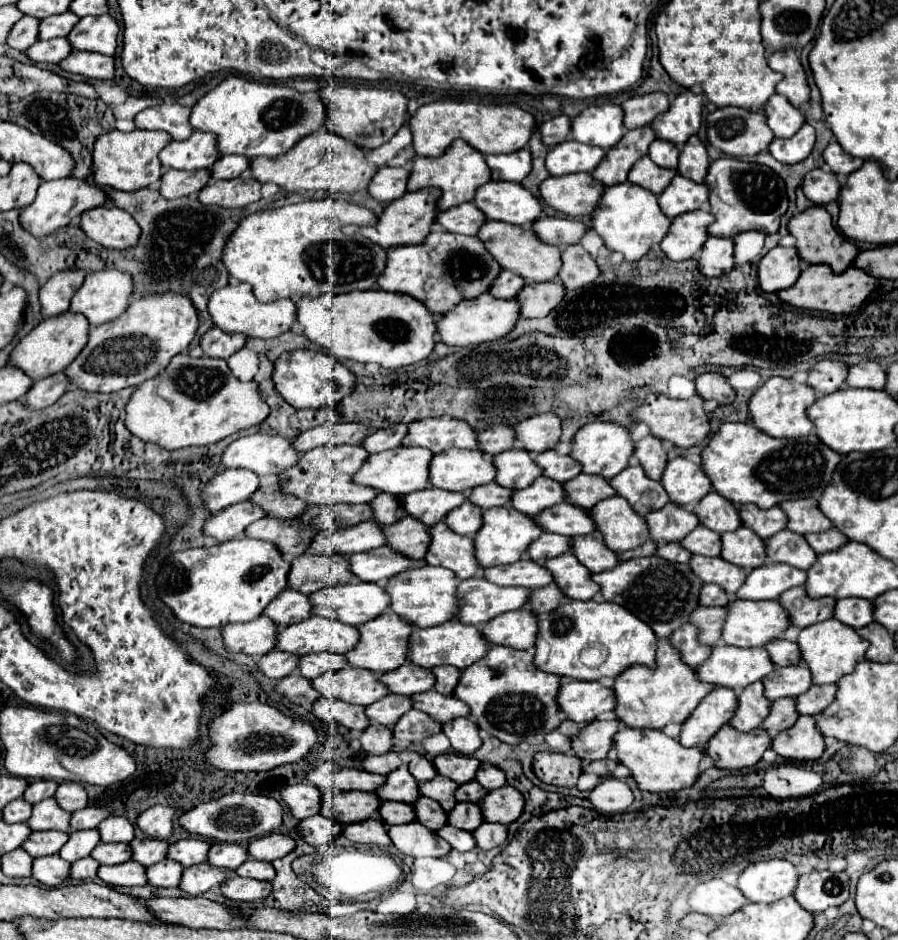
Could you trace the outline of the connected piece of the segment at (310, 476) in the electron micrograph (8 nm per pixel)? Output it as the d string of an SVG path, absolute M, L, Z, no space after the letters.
M340 445L340 447L316 447L300 455L298 463L290 471L276 475L280 491L286 495L302 499L306 505L338 505L338 503L370 503L378 491L370 487L356 487L352 475L368 459L368 453L360 445Z

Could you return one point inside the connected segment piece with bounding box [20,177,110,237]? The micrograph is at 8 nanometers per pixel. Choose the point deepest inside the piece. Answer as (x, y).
(56, 200)

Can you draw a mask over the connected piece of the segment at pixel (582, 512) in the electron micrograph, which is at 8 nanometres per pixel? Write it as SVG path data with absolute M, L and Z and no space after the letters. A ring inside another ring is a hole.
M568 501L558 503L558 507L548 507L534 519L536 519L538 527L542 527L542 531L558 533L558 535L566 535L566 537L588 535L588 533L596 531L594 521L588 515L588 511L582 507L574 507Z

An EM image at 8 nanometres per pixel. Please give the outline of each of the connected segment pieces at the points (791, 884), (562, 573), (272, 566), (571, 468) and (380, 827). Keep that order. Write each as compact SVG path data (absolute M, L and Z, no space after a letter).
M768 859L768 861L758 861L748 865L738 879L738 889L744 893L744 897L748 901L754 903L774 903L778 899L790 897L794 895L794 887L798 885L798 873L796 867L792 863L788 863L786 859Z
M572 553L548 559L544 563L546 569L554 575L554 583L562 587L562 593L568 599L592 599L598 593L598 587L592 581L592 573L578 563Z
M244 537L214 547L196 547L168 555L156 575L156 591L160 601L170 607L178 621L194 627L224 627L228 623L246 623L256 619L262 609L286 589L288 571L290 565L282 559L282 553L272 543Z
M544 451L534 455L534 463L542 467L542 475L548 479L554 479L558 483L566 483L574 479L582 467L568 455L558 455L556 451Z
M378 817L362 823L350 823L342 829L342 835L354 843L372 843L378 847L388 847L392 843L388 837L388 827Z

